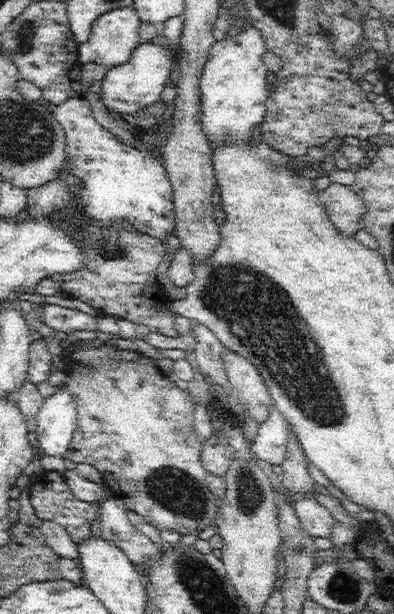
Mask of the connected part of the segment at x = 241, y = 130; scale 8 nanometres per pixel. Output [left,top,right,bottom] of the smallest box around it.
[200,26,271,148]

